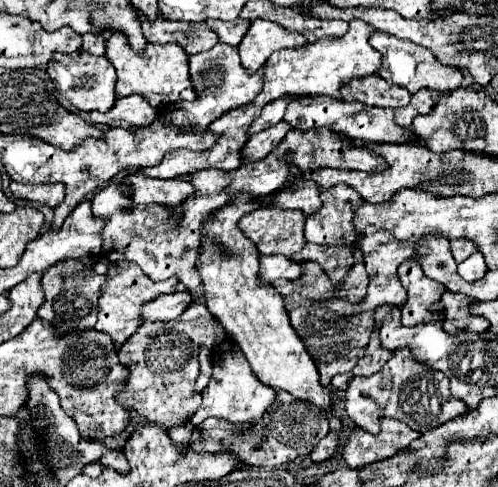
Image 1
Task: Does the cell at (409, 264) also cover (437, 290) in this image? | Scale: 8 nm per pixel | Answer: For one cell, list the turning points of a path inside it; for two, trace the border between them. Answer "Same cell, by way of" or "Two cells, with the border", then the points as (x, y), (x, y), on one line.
Same cell, by way of (415, 265), (416, 284)

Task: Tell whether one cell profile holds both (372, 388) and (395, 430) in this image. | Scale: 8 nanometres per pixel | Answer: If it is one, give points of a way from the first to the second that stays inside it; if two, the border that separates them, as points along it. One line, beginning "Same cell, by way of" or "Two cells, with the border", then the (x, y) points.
Two cells, with the border (363, 429), (377, 434), (379, 420), (382, 417), (387, 417), (403, 421), (410, 429), (414, 429), (414, 431), (418, 431), (421, 434)

